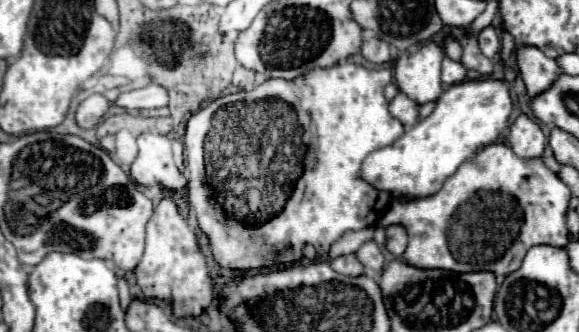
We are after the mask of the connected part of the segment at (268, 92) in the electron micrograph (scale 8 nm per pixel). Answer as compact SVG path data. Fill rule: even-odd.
M342 62L332 68L314 68L292 80L270 78L250 92L238 92L238 96L248 96L248 100L260 100L260 96L280 96L280 100L288 100L304 124L304 142L308 144L310 166L306 166L302 176L304 196L300 210L290 218L276 218L256 228L246 228L242 222L228 224L228 220L220 216L220 206L212 204L208 184L204 184L204 132L208 132L212 112L216 112L220 104L228 104L228 96L210 102L190 116L184 135L188 200L196 214L198 228L210 242L212 258L220 268L248 272L296 264L304 258L302 250L306 244L312 244L318 254L328 254L330 246L346 232L374 226L380 220L392 196L368 184L360 176L360 168L370 152L390 146L404 134L404 124L388 112L388 100L384 98L384 86L388 82L392 82L388 68L368 70L354 62Z

